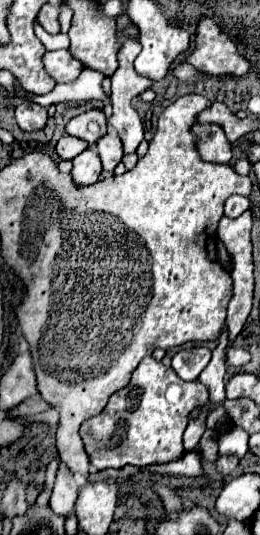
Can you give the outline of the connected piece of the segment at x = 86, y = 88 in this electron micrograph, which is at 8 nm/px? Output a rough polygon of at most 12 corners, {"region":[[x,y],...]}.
{"region":[[86,68],[78,80],[58,84],[50,94],[26,99],[50,106],[58,102],[103,100],[112,105],[102,88],[104,74]]}

